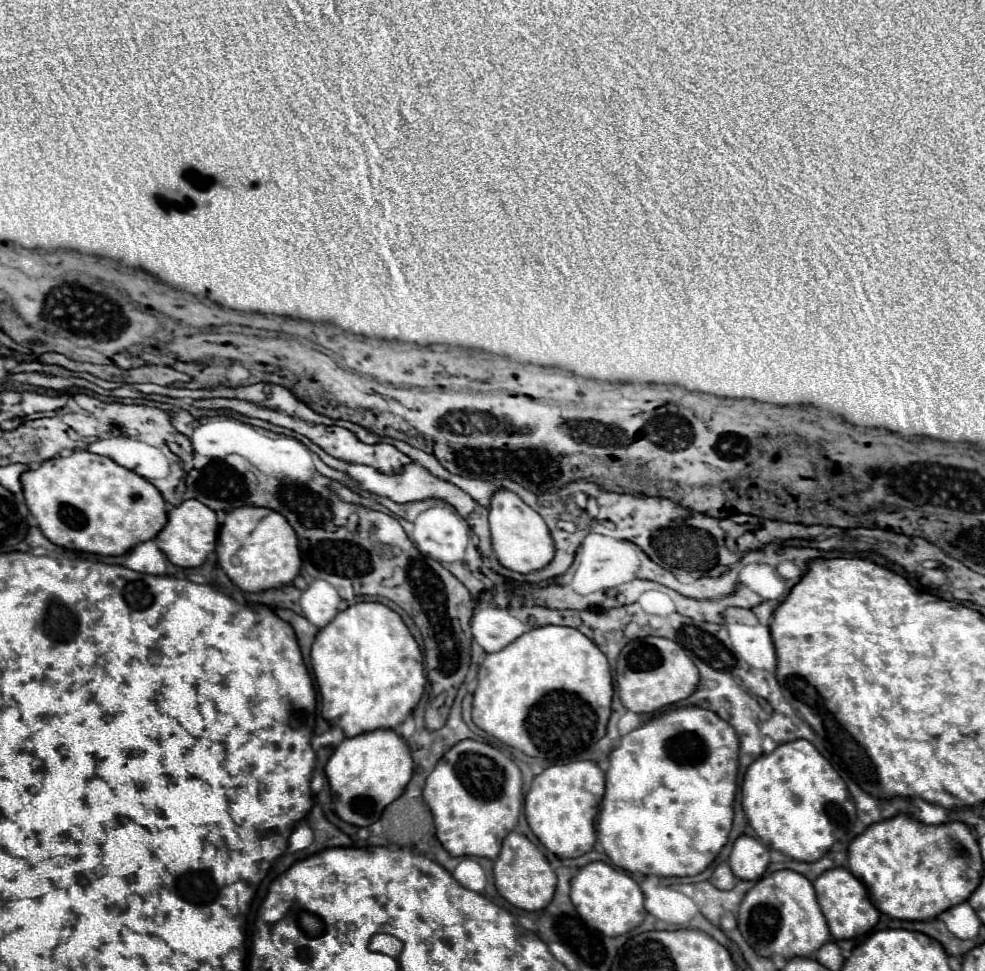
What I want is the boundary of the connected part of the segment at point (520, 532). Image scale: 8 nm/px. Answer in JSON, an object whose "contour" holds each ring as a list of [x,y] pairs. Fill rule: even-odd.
{"contour":[[[510,491],[494,493],[488,519],[490,519],[490,533],[492,533],[492,551],[502,567],[526,575],[552,563],[552,555],[556,553],[556,547],[552,543],[548,525],[516,493]]]}

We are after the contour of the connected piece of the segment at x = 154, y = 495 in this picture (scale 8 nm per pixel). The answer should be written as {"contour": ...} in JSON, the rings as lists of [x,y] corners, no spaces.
{"contour":[[[74,451],[70,457],[54,457],[44,461],[38,469],[30,469],[22,475],[22,489],[26,505],[36,519],[40,531],[54,543],[64,549],[94,553],[102,557],[118,557],[124,551],[144,543],[144,539],[154,539],[156,531],[164,527],[166,501],[160,491],[140,475],[120,467],[110,457],[100,457],[88,451]]]}

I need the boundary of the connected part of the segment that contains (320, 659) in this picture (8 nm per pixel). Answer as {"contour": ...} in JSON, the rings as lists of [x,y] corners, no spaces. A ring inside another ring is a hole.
{"contour":[[[356,603],[336,615],[324,629],[318,631],[312,645],[312,669],[322,695],[322,717],[340,727],[344,737],[360,735],[360,731],[372,731],[372,727],[398,727],[418,705],[426,677],[422,665],[422,653],[400,615],[382,603]]]}

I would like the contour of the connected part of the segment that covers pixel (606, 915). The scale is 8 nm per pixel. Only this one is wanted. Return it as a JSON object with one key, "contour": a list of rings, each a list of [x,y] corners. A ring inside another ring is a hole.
{"contour":[[[588,863],[578,871],[578,875],[572,879],[572,891],[570,899],[578,911],[578,915],[596,931],[608,935],[608,937],[618,937],[624,935],[632,929],[636,929],[644,917],[644,895],[638,887],[638,883],[624,871],[616,871],[614,867],[606,863]]]}

